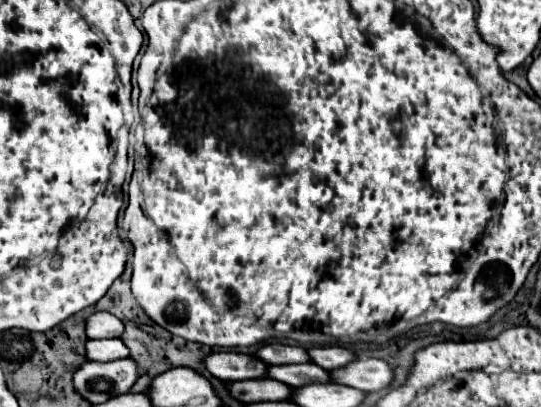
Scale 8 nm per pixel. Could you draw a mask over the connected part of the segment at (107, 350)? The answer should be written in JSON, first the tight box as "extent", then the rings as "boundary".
{"extent":[87,339,129,361],"boundary":[[[89,339],[87,359],[89,361],[117,361],[129,357],[127,345],[121,339]]]}

